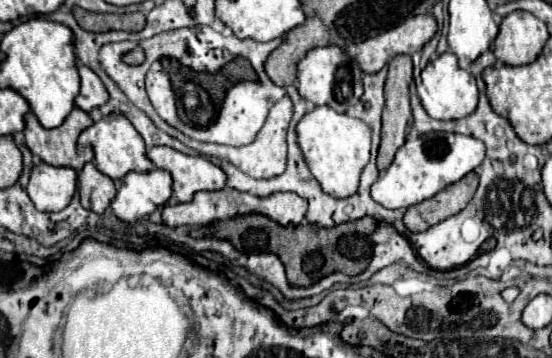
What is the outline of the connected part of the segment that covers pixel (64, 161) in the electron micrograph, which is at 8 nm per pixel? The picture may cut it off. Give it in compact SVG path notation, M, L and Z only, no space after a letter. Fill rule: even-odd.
M73 109L69 115L67 115L67 119L63 121L63 125L59 125L59 127L53 127L53 129L45 129L45 127L41 127L41 123L37 121L37 117L33 115L33 113L27 113L25 115L25 143L27 143L27 147L31 149L31 153L33 155L37 155L41 161L45 161L45 163L49 163L49 165L55 165L55 167L73 167L73 169L77 169L77 171L81 171L83 169L83 165L85 163L89 163L89 161L93 161L93 147L91 145L85 145L85 147L79 147L77 145L77 137L79 137L79 133L83 131L83 129L87 129L87 127L91 127L93 125L93 119L89 117L89 113L85 113L85 111L81 111L81 109Z

